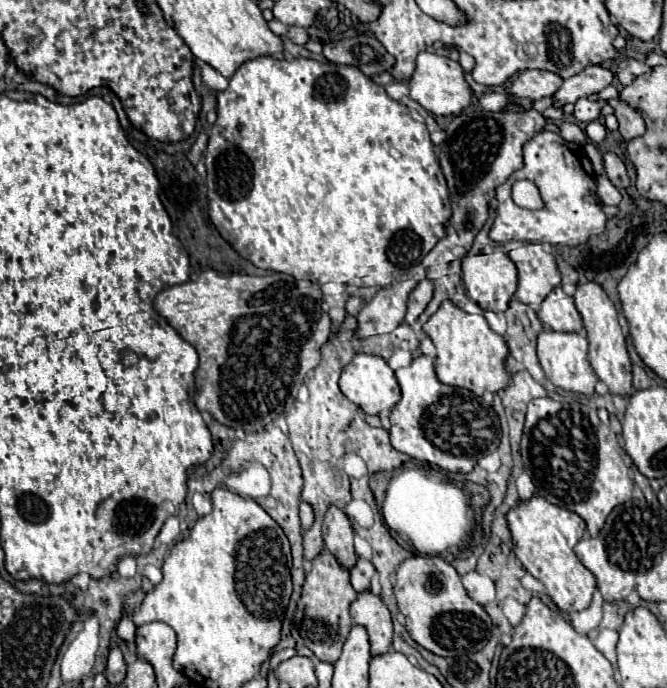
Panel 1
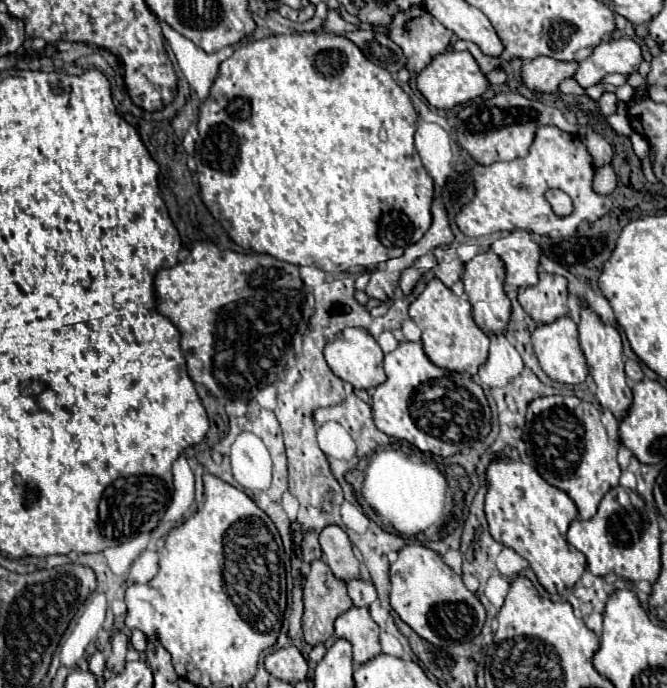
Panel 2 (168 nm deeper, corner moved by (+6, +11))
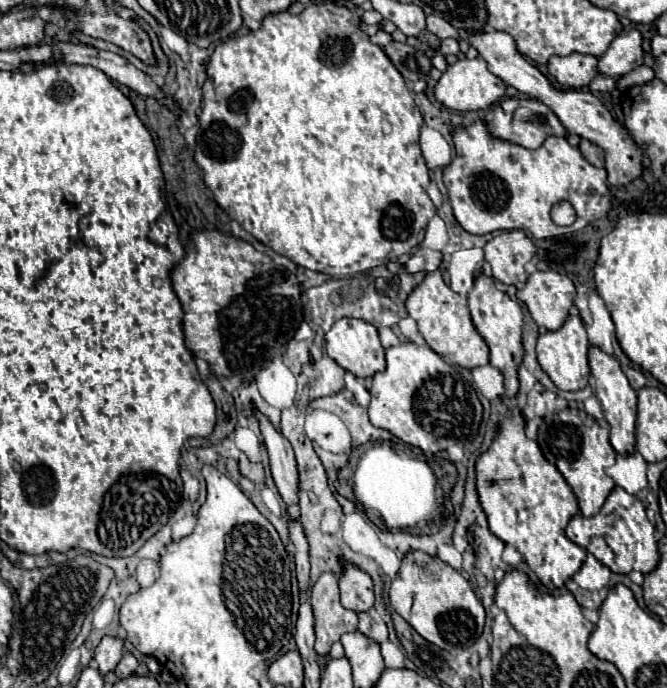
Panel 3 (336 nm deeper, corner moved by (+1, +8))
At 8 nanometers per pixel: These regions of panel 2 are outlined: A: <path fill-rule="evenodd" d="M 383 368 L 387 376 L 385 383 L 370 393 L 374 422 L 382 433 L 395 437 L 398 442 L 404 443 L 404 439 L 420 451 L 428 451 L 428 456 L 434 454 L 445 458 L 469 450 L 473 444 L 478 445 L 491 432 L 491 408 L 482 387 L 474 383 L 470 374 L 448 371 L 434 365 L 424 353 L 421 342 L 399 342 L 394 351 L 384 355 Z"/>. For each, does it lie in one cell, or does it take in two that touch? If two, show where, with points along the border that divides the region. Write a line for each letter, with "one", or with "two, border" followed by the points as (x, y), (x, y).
A: one

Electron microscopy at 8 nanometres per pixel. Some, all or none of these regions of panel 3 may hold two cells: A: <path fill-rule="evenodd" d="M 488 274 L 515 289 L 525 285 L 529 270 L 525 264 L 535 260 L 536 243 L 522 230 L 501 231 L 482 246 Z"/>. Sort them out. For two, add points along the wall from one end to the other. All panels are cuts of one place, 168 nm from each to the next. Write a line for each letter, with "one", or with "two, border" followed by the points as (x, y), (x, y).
A: one

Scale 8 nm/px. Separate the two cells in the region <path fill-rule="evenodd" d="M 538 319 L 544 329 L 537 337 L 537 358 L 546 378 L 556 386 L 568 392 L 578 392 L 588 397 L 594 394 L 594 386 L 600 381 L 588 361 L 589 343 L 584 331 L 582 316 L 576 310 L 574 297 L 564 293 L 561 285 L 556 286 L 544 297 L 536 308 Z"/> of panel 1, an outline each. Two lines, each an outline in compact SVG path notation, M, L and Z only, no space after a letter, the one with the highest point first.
M561 285L556 286L544 297L536 308L538 319L545 329L556 332L585 331L582 316L576 310L574 297L564 293Z
M544 328L537 337L537 358L546 378L556 388L562 388L562 390L568 392L578 392L578 394L583 394L585 397L594 394L594 386L600 384L599 378L590 367L588 348L589 343L584 332L556 332Z

